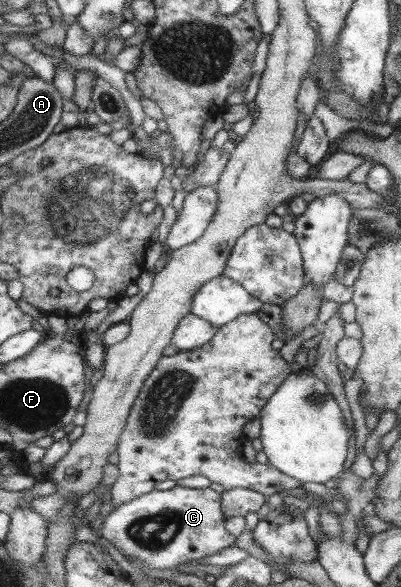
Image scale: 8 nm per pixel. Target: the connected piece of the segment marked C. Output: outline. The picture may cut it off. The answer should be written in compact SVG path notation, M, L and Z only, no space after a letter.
M176 484L167 490L153 489L106 514L101 524L101 537L124 557L138 558L146 566L162 570L176 567L188 561L216 554L223 548L228 548L236 543L237 539L226 534L226 530L224 530L225 516L222 516L223 512L220 512L220 501L220 496L209 487L193 489Z

